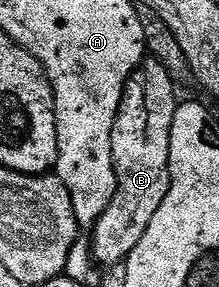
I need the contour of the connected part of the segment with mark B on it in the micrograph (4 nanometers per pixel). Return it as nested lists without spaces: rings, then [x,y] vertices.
[[[150,57],[144,58],[125,85],[111,134],[111,152],[115,170],[113,201],[109,201],[105,213],[101,213],[101,217],[95,222],[93,228],[95,236],[89,240],[96,264],[122,264],[127,256],[133,253],[133,249],[137,249],[137,241],[141,241],[141,237],[145,237],[145,229],[149,229],[149,221],[153,221],[153,213],[157,213],[157,209],[161,209],[161,201],[165,201],[165,197],[169,193],[171,184],[169,137],[173,133],[173,117],[177,106],[175,90],[177,90],[177,84],[174,79],[169,77],[165,65],[161,65]]]

